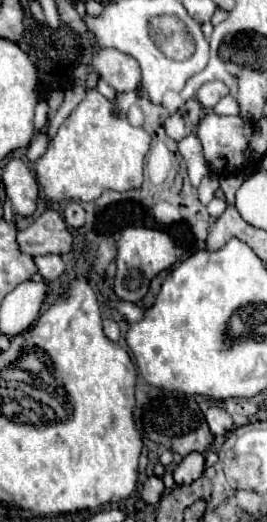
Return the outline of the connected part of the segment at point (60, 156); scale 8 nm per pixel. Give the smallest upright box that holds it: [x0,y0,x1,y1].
[37,89,151,201]

